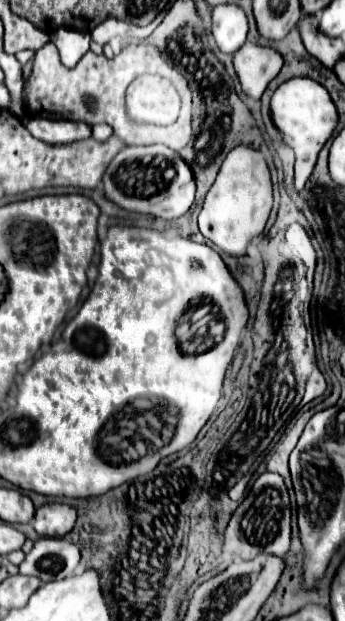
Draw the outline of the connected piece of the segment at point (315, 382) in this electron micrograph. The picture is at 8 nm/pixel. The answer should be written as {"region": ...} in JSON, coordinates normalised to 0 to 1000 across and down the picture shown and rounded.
{"region":[[[922,593],[910,594],[910,599],[899,602],[887,615],[884,633],[870,647],[870,654],[864,659],[893,651],[899,644],[910,644],[916,638],[928,638],[928,634],[939,634],[939,628],[945,628],[945,615],[939,615],[939,605],[928,602],[928,596]]]}

